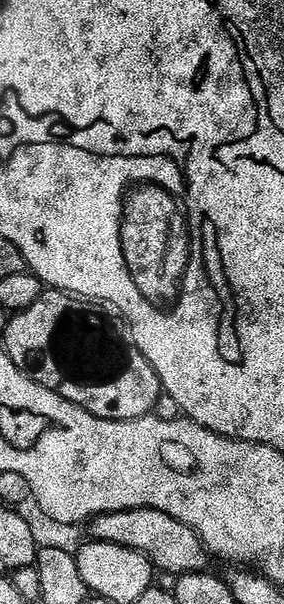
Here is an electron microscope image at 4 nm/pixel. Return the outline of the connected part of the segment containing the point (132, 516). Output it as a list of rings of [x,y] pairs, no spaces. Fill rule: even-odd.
[[[130,509],[116,513],[103,513],[90,522],[90,540],[101,543],[113,543],[117,547],[129,547],[149,559],[149,563],[160,574],[201,573],[208,568],[209,554],[203,548],[201,539],[193,529],[185,527],[177,519],[165,515],[156,509]]]

